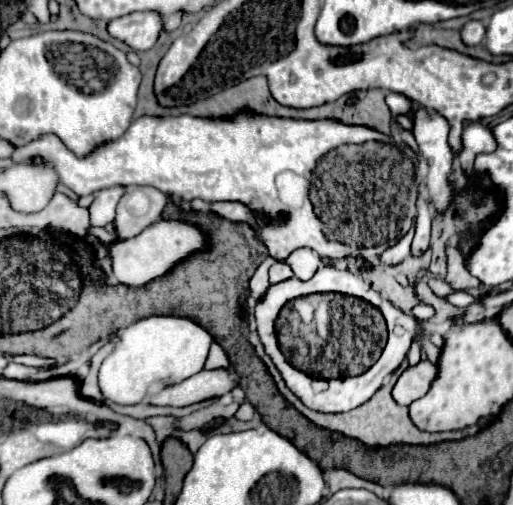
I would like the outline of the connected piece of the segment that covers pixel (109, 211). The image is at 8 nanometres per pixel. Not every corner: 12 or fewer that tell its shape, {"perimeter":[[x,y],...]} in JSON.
{"perimeter":[[122,186],[100,190],[90,206],[92,226],[114,222]]}

